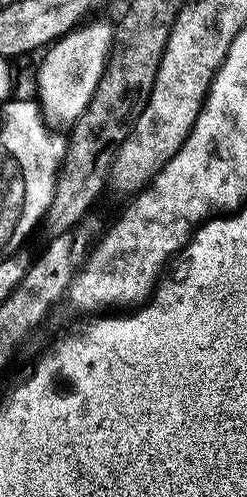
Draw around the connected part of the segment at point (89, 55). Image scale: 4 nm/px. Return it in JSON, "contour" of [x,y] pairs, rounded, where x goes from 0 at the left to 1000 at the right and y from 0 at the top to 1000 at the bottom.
{"contour":[[[417,42],[316,52],[255,70],[178,105],[178,119],[150,139],[150,191],[162,237],[215,268],[263,268],[344,225],[385,173],[425,145],[441,103],[457,93],[453,48]]]}

